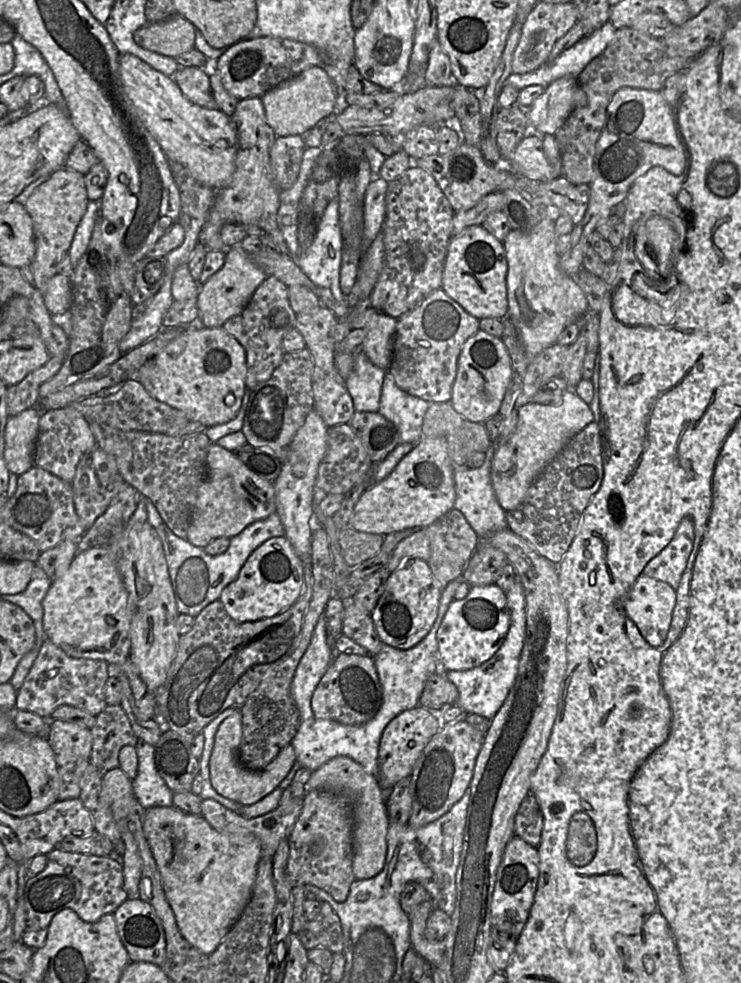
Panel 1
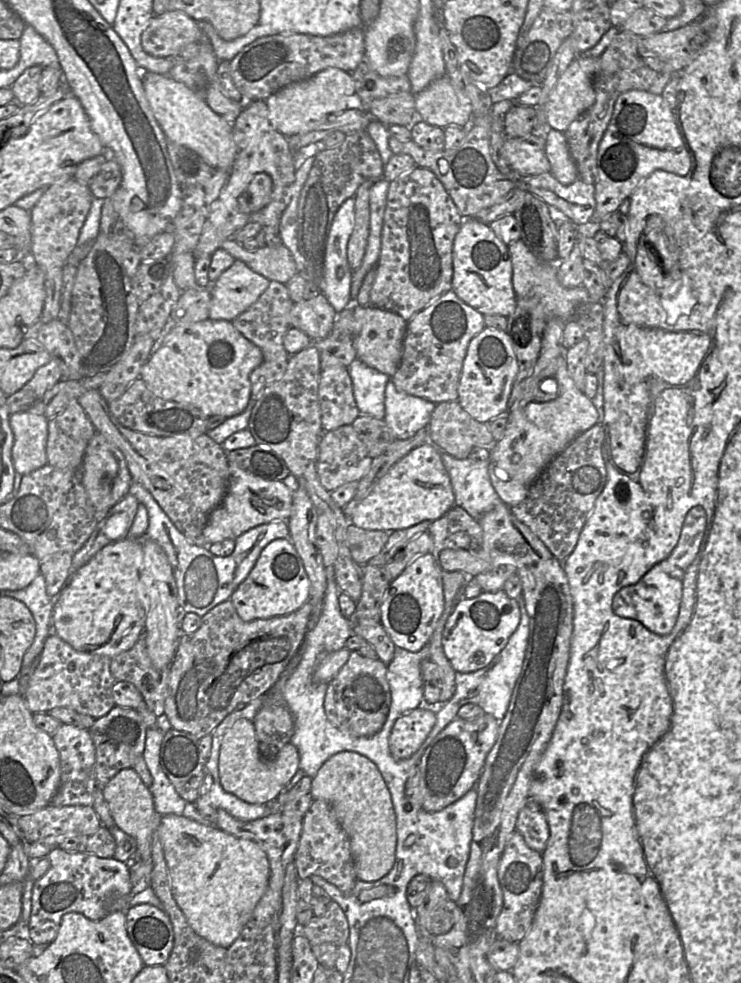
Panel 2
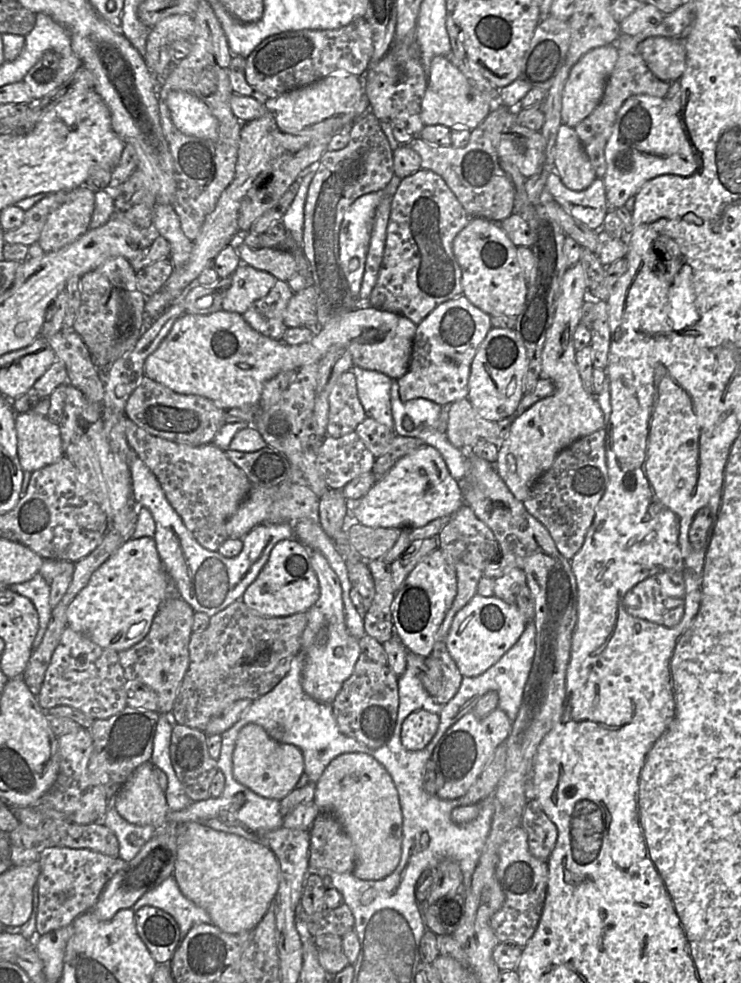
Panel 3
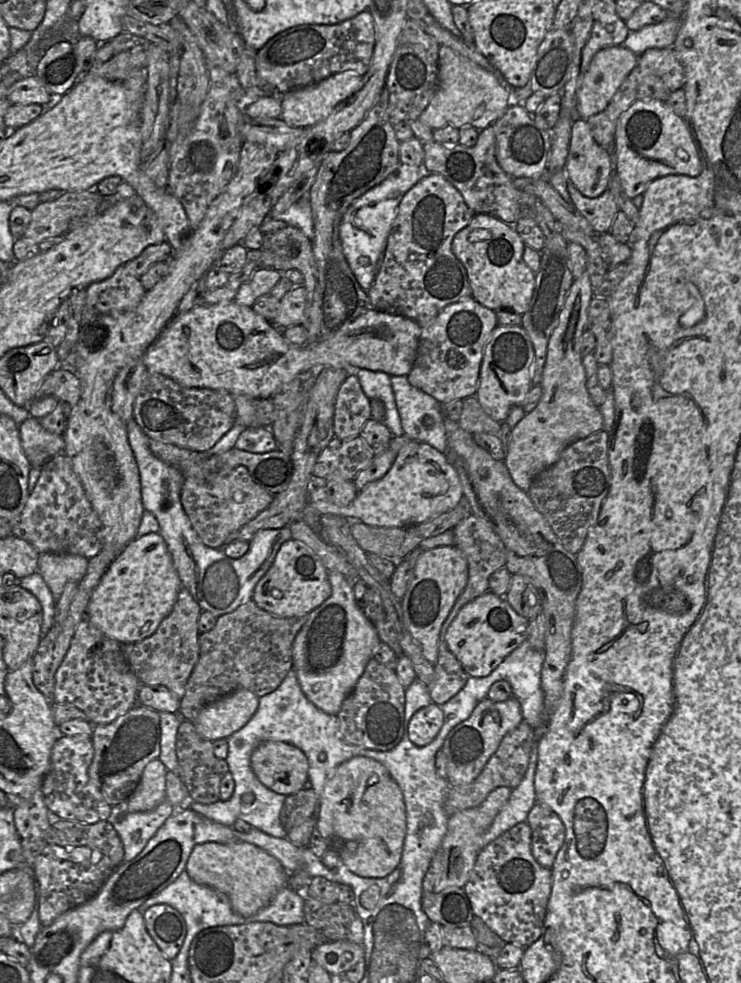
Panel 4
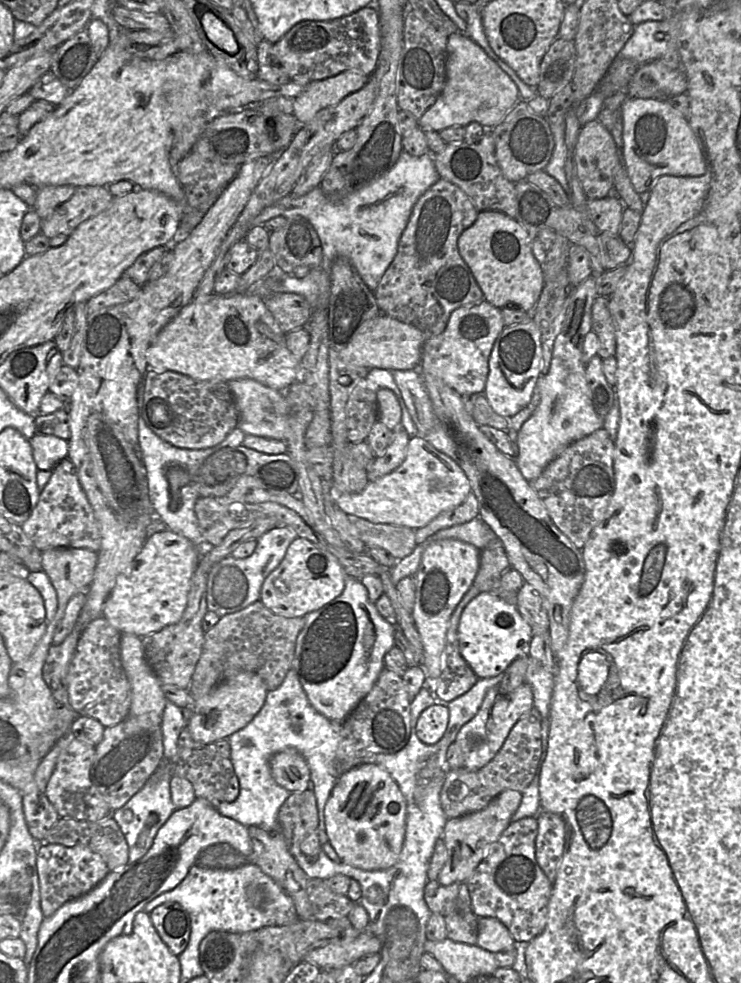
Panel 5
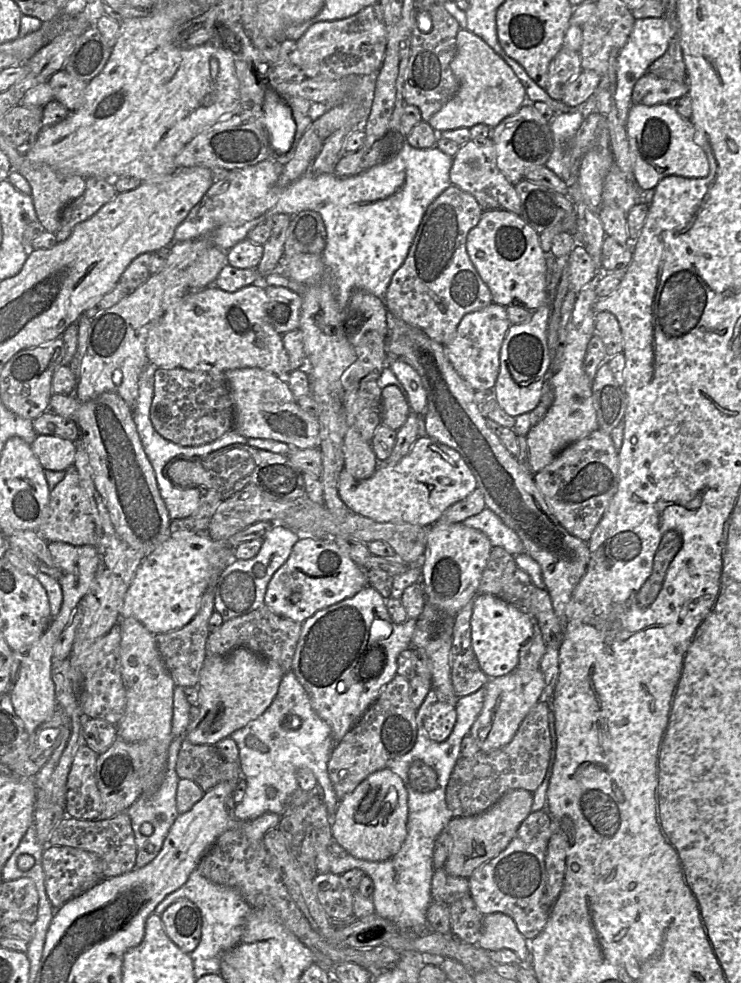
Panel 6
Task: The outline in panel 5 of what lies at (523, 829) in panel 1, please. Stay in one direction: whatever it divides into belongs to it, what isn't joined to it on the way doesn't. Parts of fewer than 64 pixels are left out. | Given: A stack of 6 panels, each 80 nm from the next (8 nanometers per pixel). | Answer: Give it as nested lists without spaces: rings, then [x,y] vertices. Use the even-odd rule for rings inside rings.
[[[542,809],[536,819],[536,860],[549,881],[554,884],[565,846],[566,823],[559,815]]]

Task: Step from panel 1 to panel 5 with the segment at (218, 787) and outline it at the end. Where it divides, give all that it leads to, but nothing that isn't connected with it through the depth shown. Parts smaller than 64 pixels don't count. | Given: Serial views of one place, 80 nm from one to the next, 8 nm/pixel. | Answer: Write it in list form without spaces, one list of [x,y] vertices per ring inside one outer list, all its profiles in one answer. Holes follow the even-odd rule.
[[[295,749],[275,753],[270,761],[272,777],[278,785],[291,793],[308,789],[310,769],[305,758]]]

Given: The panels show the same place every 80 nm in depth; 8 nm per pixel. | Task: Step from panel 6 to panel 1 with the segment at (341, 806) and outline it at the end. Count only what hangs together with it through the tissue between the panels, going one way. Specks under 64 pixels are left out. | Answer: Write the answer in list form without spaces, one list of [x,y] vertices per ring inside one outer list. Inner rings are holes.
[[[332,758],[316,771],[304,785],[307,792],[329,790],[346,797],[351,803],[353,814],[353,873],[356,879],[366,880],[378,875],[386,864],[387,833],[390,825],[386,807],[386,794],[377,776],[368,773],[352,758]]]

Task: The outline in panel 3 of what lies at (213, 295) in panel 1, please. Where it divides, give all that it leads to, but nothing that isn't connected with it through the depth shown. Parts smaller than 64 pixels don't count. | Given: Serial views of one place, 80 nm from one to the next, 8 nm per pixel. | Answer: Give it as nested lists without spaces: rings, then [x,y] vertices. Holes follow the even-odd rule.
[[[241,263],[231,277],[222,311],[244,314],[252,303],[265,297],[277,279],[268,272]]]

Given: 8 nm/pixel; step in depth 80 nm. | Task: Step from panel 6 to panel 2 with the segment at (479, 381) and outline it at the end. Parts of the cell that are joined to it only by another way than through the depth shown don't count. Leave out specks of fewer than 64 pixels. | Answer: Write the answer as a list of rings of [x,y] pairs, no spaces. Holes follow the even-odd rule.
[[[453,291],[432,301],[407,324],[401,362],[392,377],[397,389],[435,404],[457,401],[468,345],[485,327],[484,316]]]

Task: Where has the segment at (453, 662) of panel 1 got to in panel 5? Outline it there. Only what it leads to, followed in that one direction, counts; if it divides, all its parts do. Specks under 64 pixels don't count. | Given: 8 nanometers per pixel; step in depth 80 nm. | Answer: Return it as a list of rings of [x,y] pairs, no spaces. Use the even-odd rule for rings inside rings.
[[[491,592],[479,594],[465,606],[457,628],[460,654],[479,679],[501,676],[516,659],[529,654],[533,635],[516,606]]]

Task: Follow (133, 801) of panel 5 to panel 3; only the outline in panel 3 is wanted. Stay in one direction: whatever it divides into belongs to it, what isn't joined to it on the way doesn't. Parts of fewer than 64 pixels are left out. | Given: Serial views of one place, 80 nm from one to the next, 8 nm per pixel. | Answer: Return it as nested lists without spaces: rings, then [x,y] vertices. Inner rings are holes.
[[[113,806],[109,807],[101,822],[116,835],[119,858],[125,862],[131,861],[157,831],[150,825],[136,825],[126,821]]]

